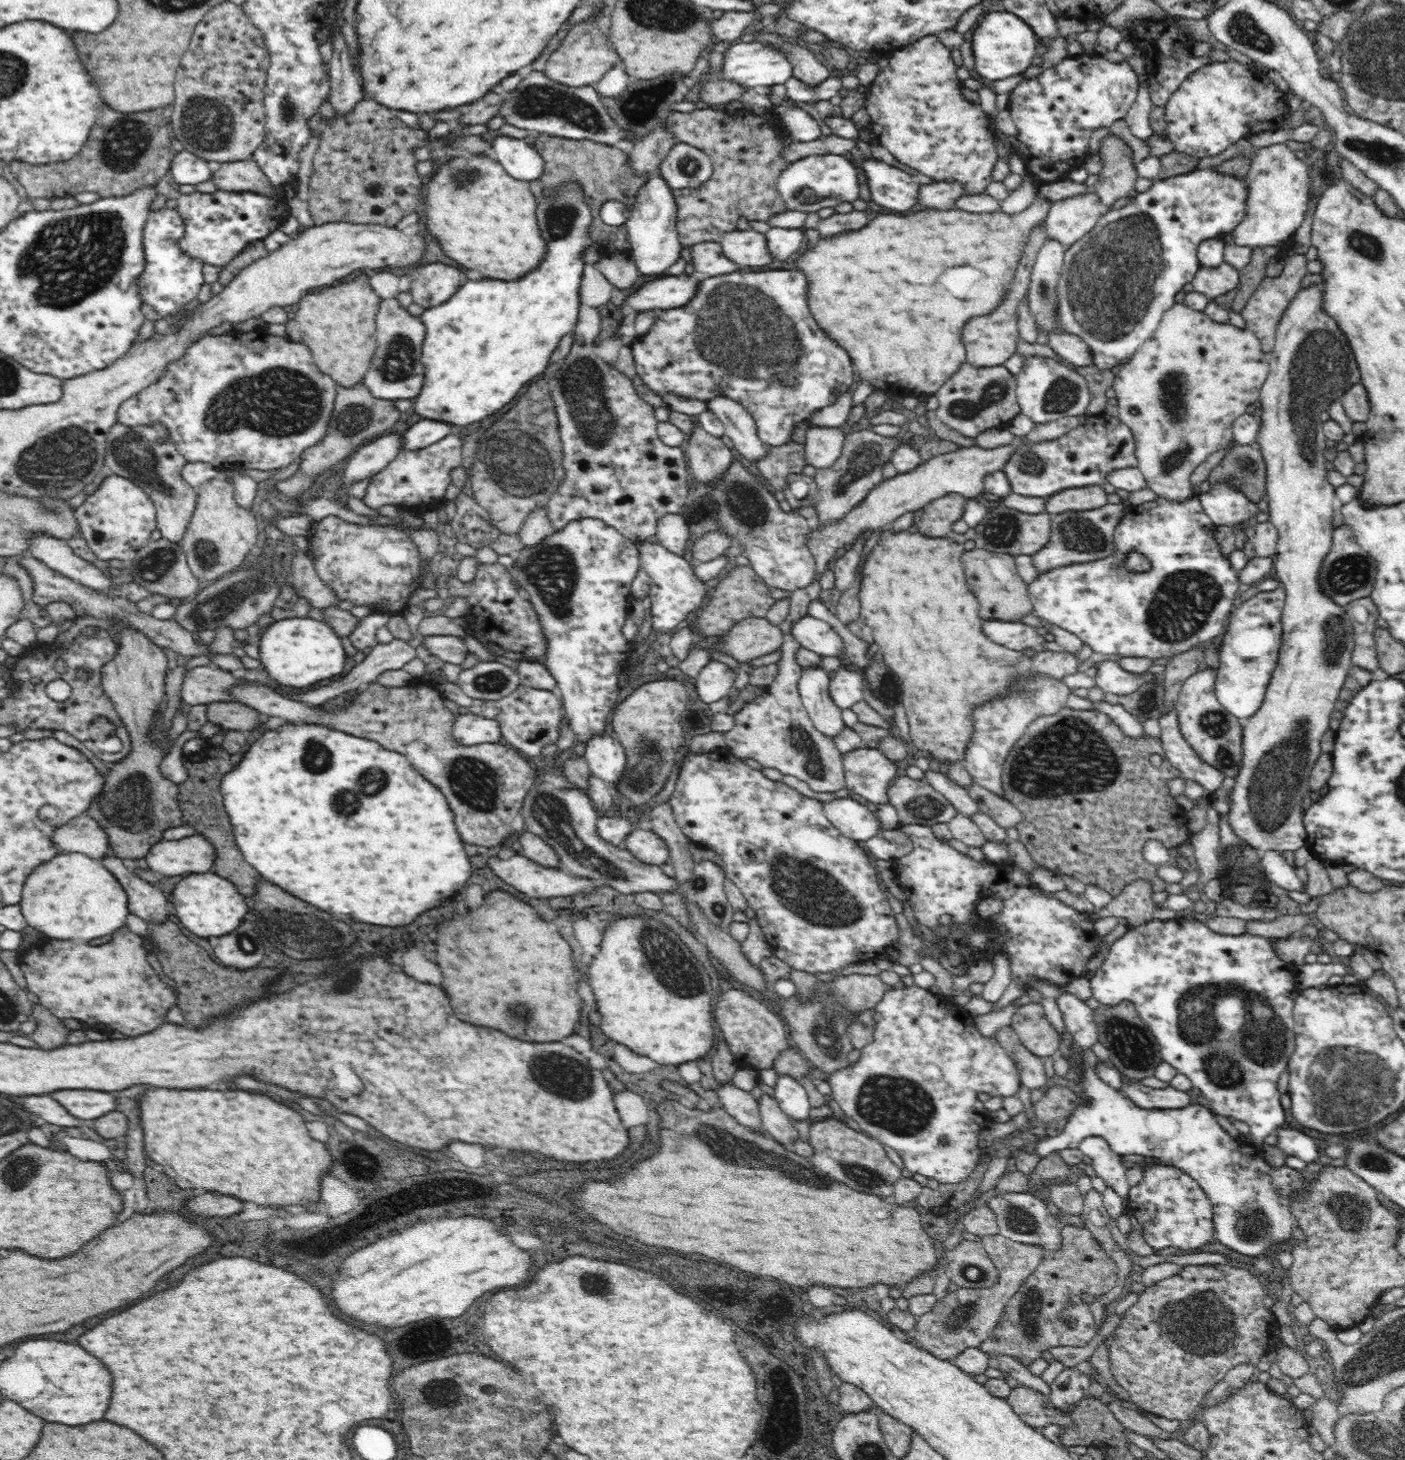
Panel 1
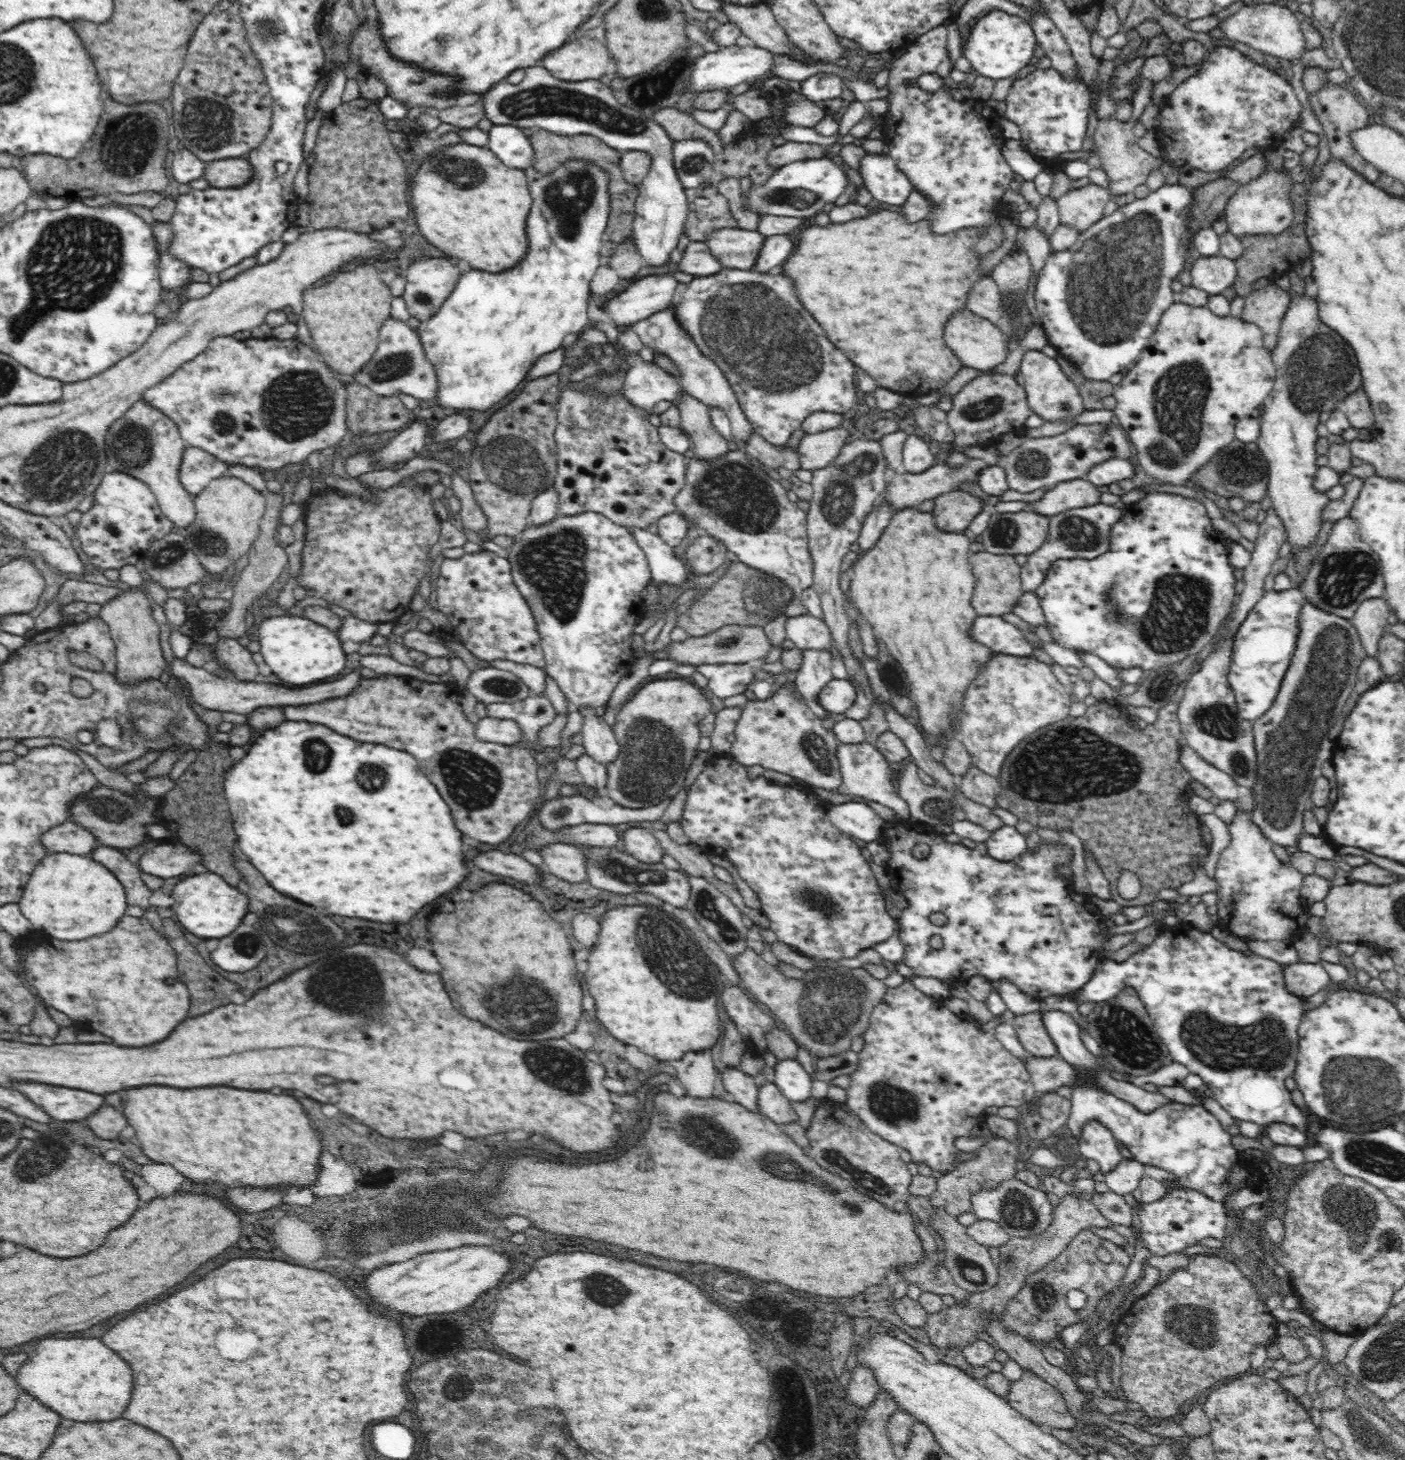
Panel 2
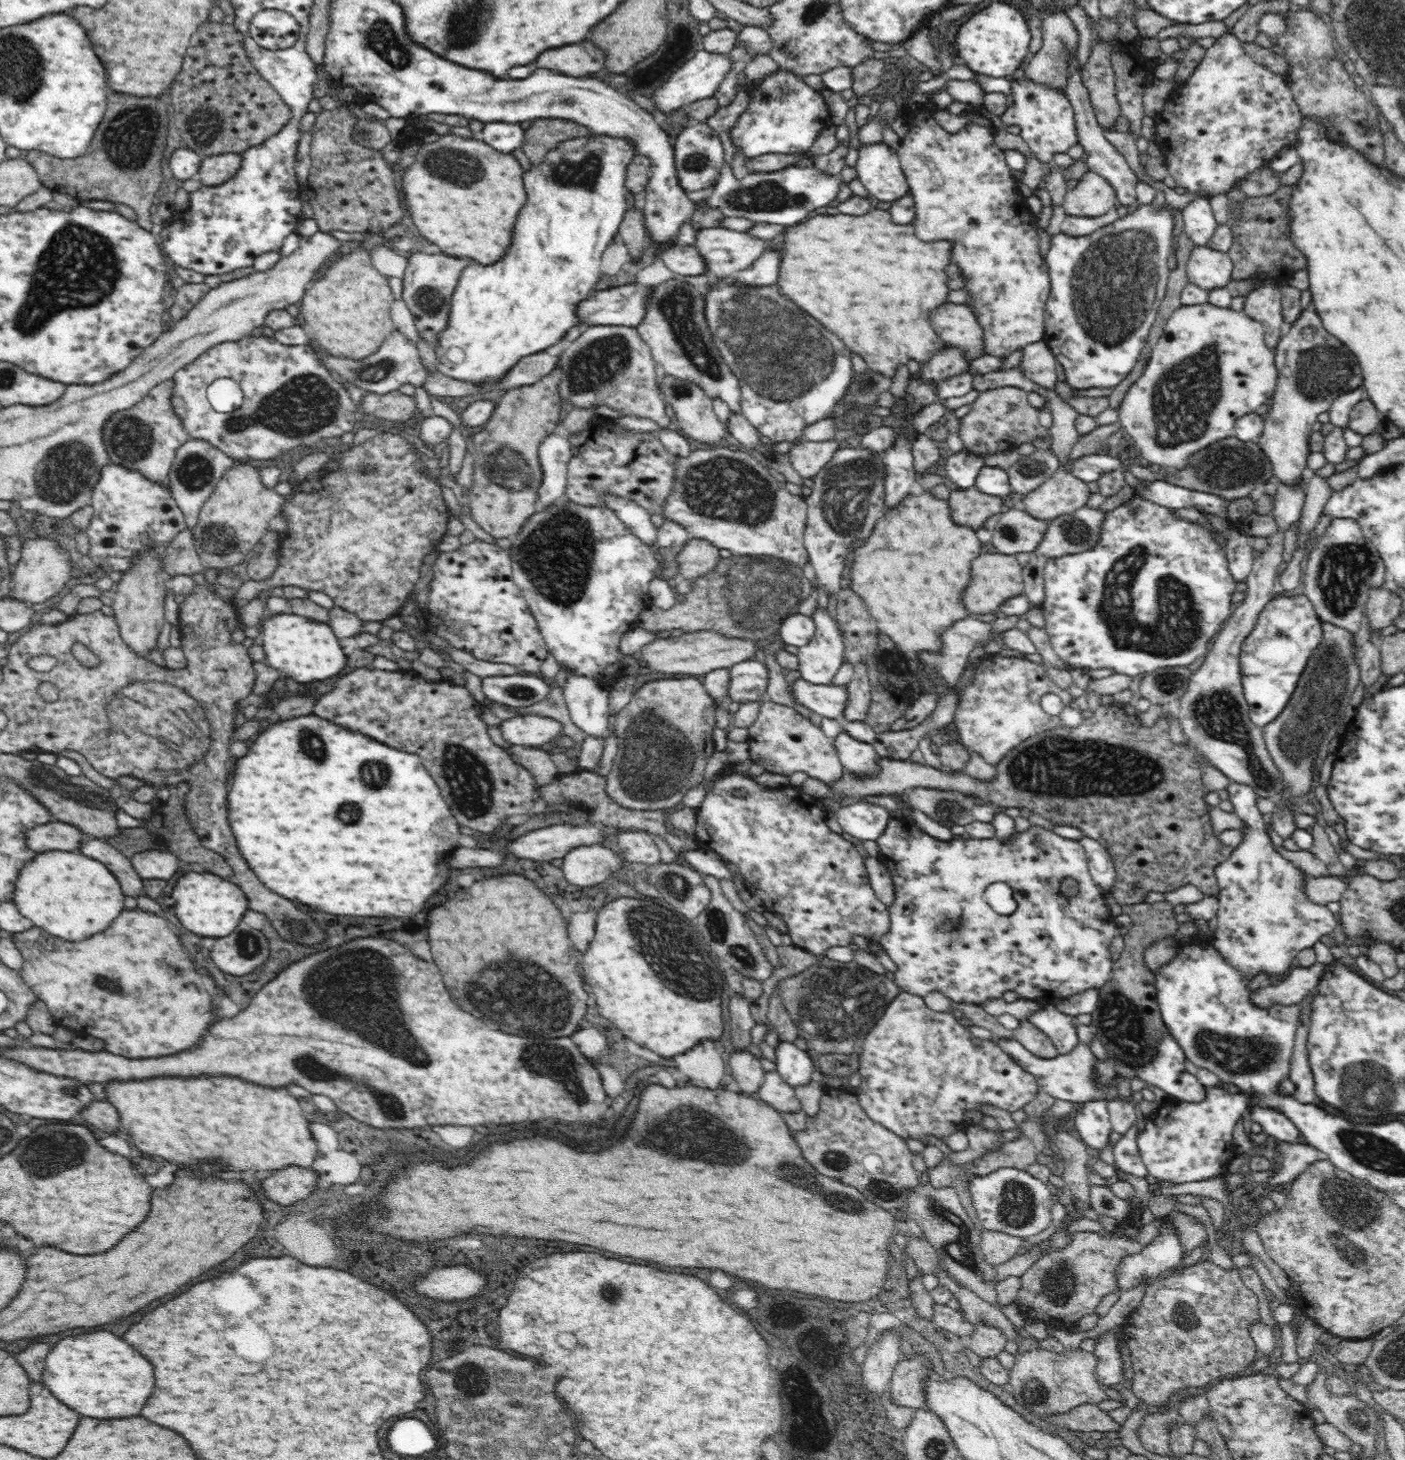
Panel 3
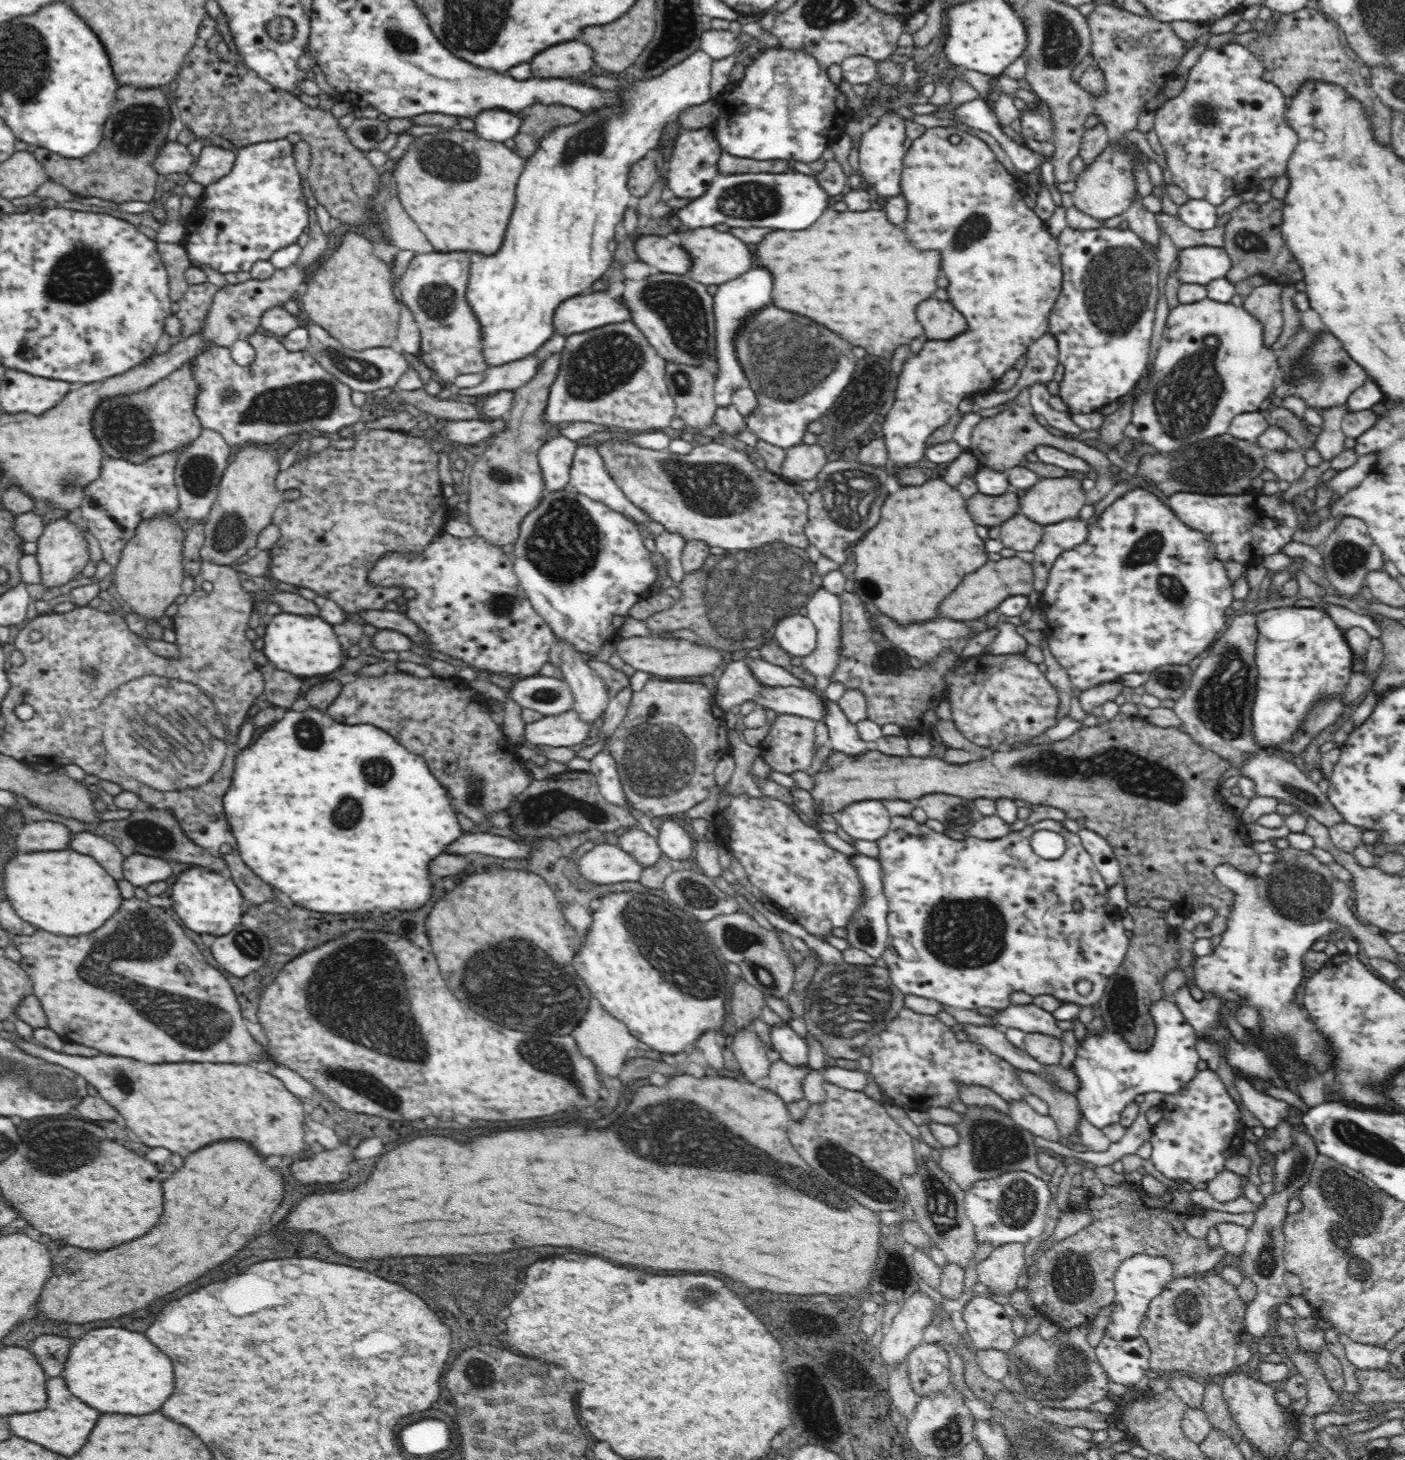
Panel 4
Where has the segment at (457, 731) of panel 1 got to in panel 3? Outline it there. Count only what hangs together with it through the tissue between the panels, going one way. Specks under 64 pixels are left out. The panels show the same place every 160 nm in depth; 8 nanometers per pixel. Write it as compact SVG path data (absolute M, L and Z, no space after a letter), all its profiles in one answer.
M516 715L503 721L498 728L505 740L526 747L540 747L558 738L563 730L558 720L538 715Z

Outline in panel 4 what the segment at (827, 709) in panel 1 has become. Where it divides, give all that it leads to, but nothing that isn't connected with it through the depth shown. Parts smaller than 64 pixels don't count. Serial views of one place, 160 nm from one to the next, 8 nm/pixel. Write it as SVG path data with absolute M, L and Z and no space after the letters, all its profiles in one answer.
M820 587L811 599L798 610L801 616L807 616L813 623L816 629L816 646L810 654L801 657L801 664L804 669L808 670L814 677L817 683L814 688L824 691L832 680L832 675L835 674L837 668L840 667L839 650L841 648L841 628L840 628L840 615L841 615L841 602L839 596L832 594L824 587Z

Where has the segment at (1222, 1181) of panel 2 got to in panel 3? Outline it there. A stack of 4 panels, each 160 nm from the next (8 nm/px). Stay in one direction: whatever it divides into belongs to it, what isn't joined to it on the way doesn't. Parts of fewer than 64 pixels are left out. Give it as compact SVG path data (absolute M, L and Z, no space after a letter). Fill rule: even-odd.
M1053 1005L1042 1006L1041 1010L1034 1012L1027 1022L1034 1024L1034 1027L1051 1039L1059 1055L1070 1054L1079 1044L1077 1016L1066 1015ZM1206 1088L1207 1096L1200 1102L1186 1102L1182 1100L1169 1100L1162 1104L1156 1112L1143 1114L1147 1120L1145 1129L1136 1136L1136 1143L1140 1150L1143 1164L1148 1174L1158 1180L1168 1183L1182 1184L1183 1182L1208 1180L1213 1176L1224 1175L1229 1161L1236 1154L1234 1140L1234 1125L1240 1117L1248 1114L1249 1104L1253 1101L1253 1095L1234 1094L1223 1088Z

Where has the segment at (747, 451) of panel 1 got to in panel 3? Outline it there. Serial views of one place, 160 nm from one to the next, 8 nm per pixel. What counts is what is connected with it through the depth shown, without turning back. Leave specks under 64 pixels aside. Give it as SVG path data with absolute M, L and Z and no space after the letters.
M669 276L654 288L654 298L650 298L650 310L646 310L644 320L637 326L642 340L650 347L652 358L657 362L662 374L678 378L680 381L694 382L706 391L706 396L726 402L734 413L741 412L740 384L732 369L726 364L702 314L702 292L689 284L685 278Z

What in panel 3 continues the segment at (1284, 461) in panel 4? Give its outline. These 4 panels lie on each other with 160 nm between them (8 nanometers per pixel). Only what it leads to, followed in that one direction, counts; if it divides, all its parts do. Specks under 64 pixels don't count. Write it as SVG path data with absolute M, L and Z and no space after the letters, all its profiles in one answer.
M1304 482L1301 485L1277 484L1277 491L1272 497L1275 507L1272 517L1278 523L1277 534L1266 536L1270 545L1253 563L1248 578L1248 591L1240 604L1234 607L1232 615L1224 621L1223 626L1214 640L1210 642L1210 649L1205 655L1204 663L1192 676L1187 691L1180 700L1180 708L1176 716L1179 724L1187 736L1188 742L1194 745L1197 752L1208 758L1216 768L1226 772L1226 776L1233 782L1251 786L1256 794L1262 798L1276 798L1278 796L1277 782L1278 769L1270 758L1266 749L1263 729L1253 724L1249 717L1249 706L1244 698L1241 678L1241 667L1238 658L1242 649L1242 642L1254 630L1262 610L1269 604L1278 591L1278 566L1283 562L1284 533L1294 522L1298 521L1304 506Z

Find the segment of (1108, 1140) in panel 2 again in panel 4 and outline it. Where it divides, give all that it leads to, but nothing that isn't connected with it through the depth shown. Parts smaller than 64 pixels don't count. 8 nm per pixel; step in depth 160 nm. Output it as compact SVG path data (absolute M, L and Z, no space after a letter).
M1162 998L1150 1005L1150 1015L1157 1030L1150 1051L1133 1050L1118 1033L1106 1029L1098 1034L1088 1033L1078 1043L1072 1066L1080 1081L1075 1096L1082 1116L1096 1129L1120 1122L1120 1112L1135 1102L1137 1096L1150 1092L1176 1094L1199 1072L1197 1064L1201 1059L1196 1050L1195 1032L1184 1021L1178 1006Z

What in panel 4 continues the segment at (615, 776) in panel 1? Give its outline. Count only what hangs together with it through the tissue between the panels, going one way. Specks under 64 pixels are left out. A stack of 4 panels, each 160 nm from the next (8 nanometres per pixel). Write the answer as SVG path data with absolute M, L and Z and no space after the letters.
M565 643L556 646L561 650L560 670L572 690L572 710L592 726L608 706L611 697L607 686L578 650Z

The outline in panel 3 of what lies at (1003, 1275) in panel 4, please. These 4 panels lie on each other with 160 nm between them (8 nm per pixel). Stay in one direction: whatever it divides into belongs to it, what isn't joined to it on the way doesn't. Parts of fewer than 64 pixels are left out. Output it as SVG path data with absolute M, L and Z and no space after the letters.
M984 1229L980 1234L980 1248L985 1256L985 1261L992 1266L1004 1264L1010 1258L1018 1255L1018 1248L1022 1246L1022 1239L996 1232L995 1230Z

